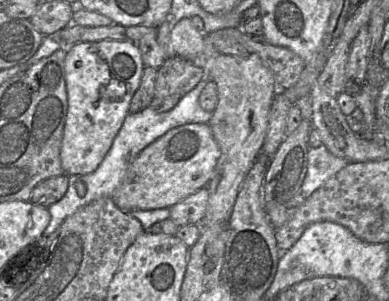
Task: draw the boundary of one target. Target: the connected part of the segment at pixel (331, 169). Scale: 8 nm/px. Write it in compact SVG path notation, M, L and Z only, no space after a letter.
M323 144L316 148L309 147L307 173L301 186L303 197L308 198L349 163L344 158L334 156Z

